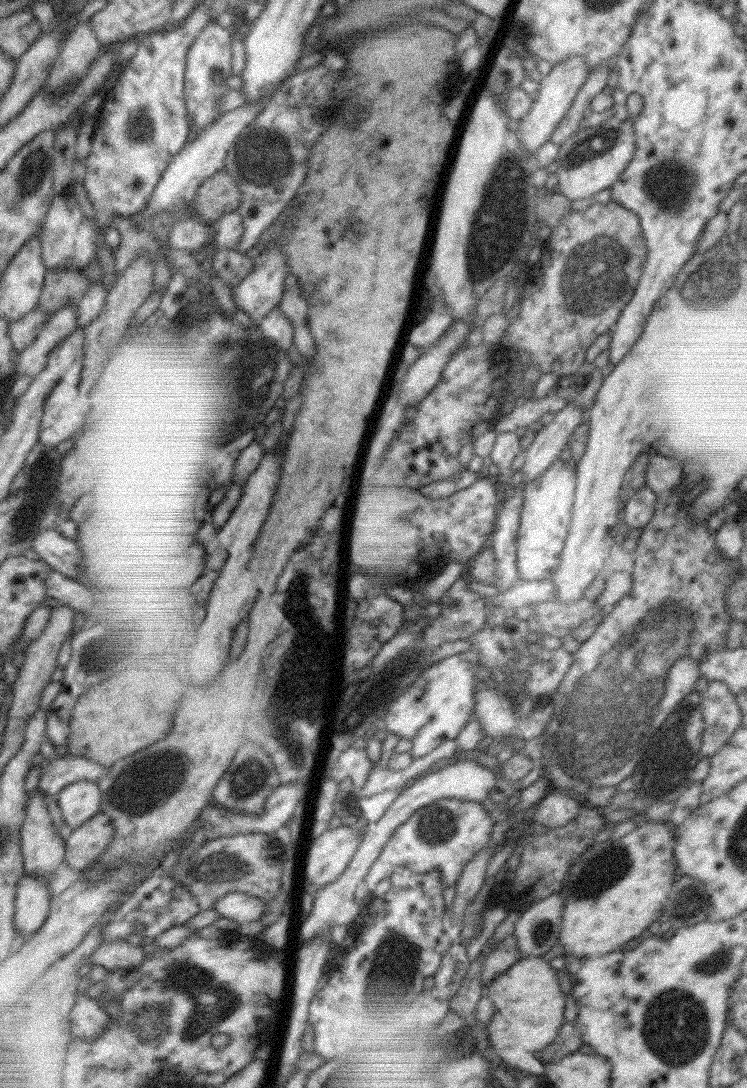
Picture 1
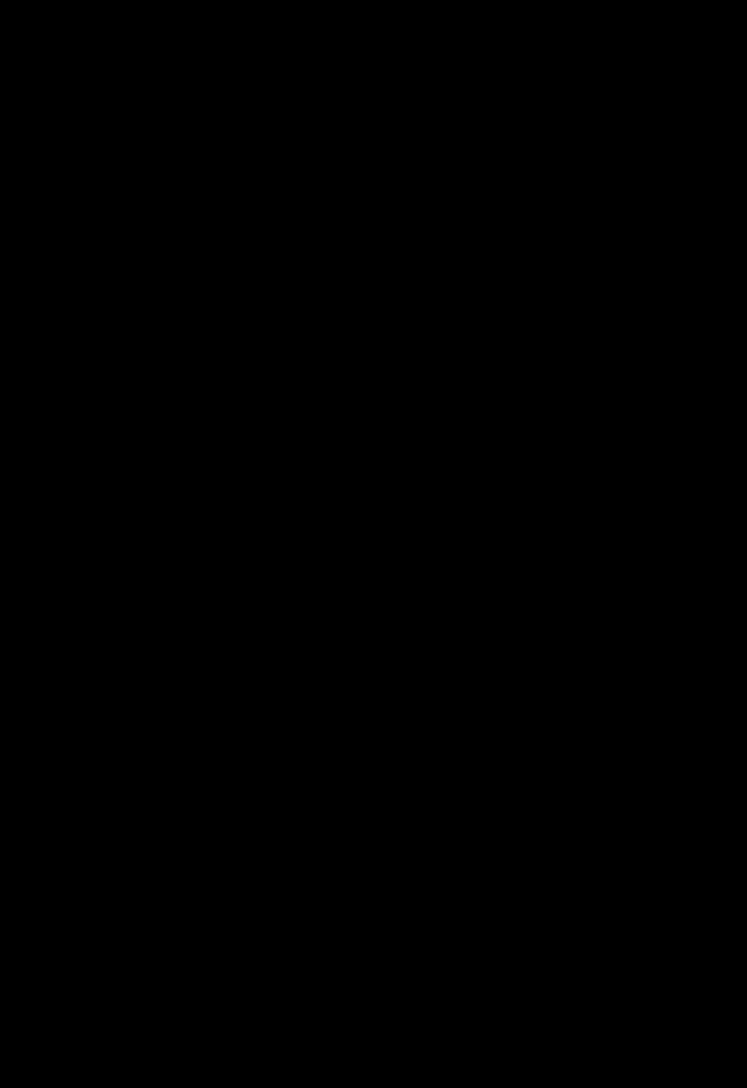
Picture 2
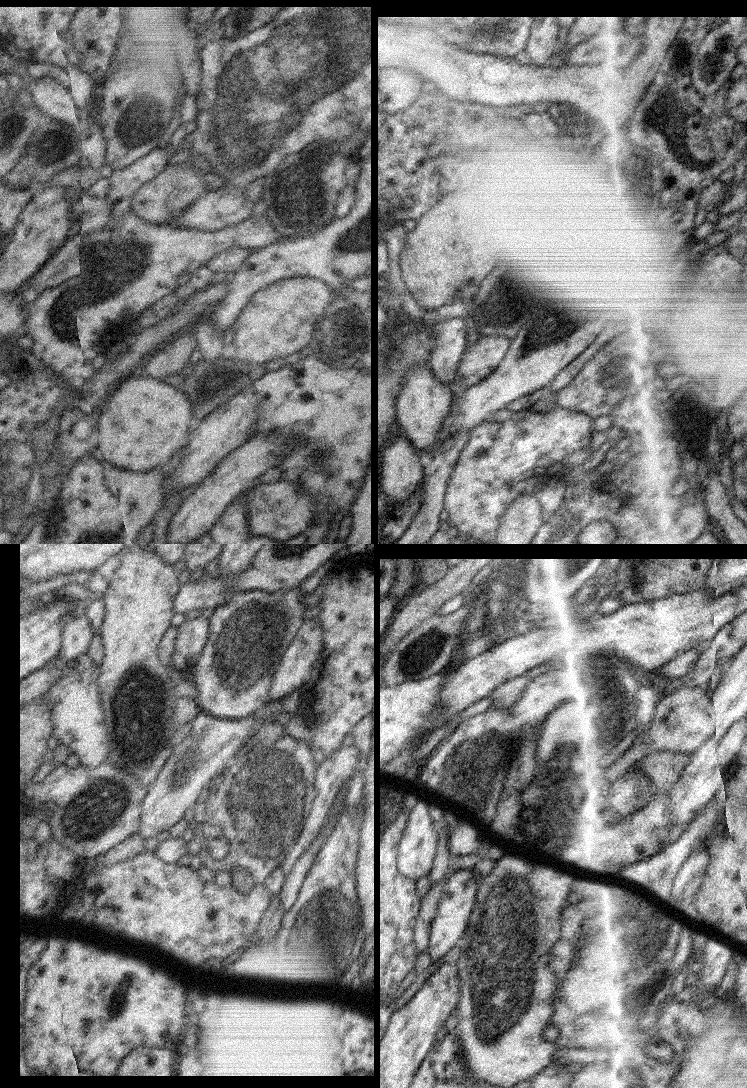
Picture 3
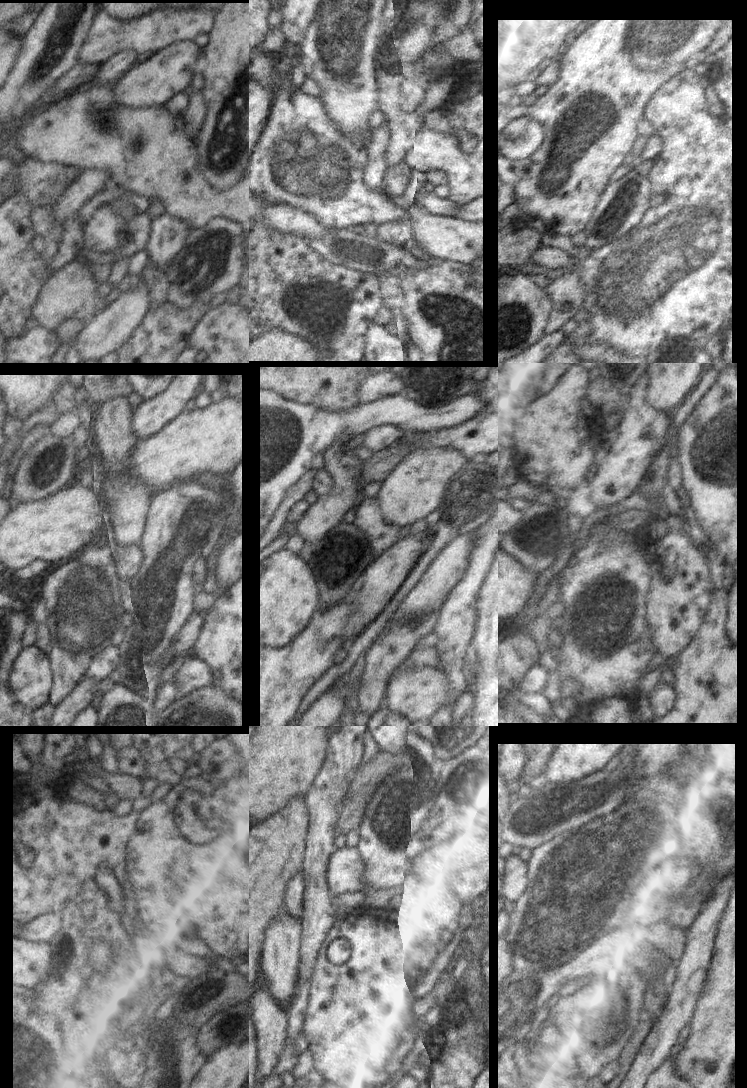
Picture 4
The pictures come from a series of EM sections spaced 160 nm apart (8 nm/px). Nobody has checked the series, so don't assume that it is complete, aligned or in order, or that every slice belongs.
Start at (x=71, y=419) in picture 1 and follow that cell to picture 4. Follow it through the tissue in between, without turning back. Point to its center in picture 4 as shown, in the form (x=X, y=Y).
(x=302, y=2)

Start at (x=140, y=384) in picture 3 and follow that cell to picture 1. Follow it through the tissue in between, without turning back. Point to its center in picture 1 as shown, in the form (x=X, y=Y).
(x=520, y=1013)

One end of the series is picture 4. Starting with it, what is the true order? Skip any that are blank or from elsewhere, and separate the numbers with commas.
4, 3, 1

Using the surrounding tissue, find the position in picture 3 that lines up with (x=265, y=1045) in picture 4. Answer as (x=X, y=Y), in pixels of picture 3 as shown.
(x=396, y=522)

